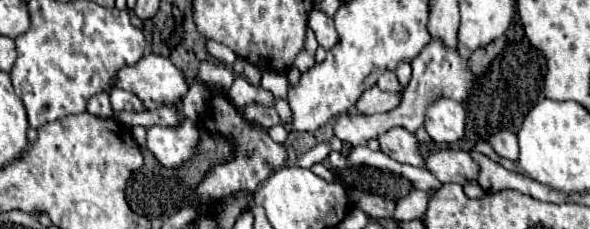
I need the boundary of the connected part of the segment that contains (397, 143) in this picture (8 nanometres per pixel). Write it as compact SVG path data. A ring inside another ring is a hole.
M392 128L388 134L380 136L382 152L388 154L392 160L410 164L410 166L424 166L424 158L418 152L418 140L404 128Z

